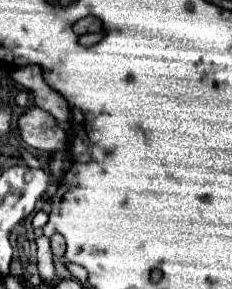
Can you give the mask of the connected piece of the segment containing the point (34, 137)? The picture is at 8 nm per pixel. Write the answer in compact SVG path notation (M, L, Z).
M38 106L28 108L20 116L18 126L20 126L22 140L36 150L64 148L66 132L58 126L58 122L56 122L56 118L52 118L52 114L40 110Z

